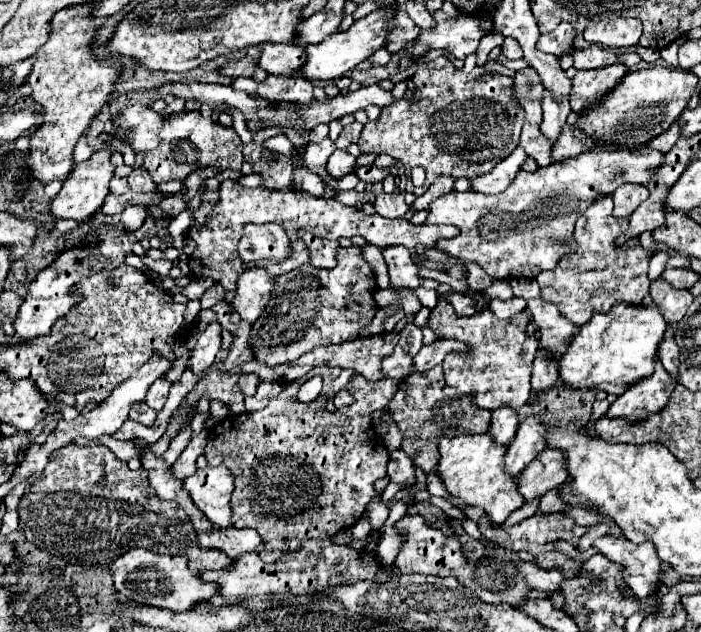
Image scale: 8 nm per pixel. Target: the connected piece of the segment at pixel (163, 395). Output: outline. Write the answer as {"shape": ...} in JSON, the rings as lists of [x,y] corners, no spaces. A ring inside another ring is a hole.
{"shape":[[[159,378],[159,380],[155,380],[155,382],[151,384],[151,388],[147,390],[145,404],[147,404],[149,408],[153,408],[153,410],[157,410],[157,412],[159,412],[159,410],[163,408],[165,400],[167,400],[169,388],[171,388],[171,384],[169,384],[165,378]]]}

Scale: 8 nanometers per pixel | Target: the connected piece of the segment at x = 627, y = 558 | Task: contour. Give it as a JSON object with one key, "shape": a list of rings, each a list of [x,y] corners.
{"shape":[[[605,536],[605,538],[597,538],[593,544],[601,554],[605,554],[607,558],[611,558],[613,562],[621,564],[625,570],[625,578],[629,582],[629,586],[633,588],[633,592],[637,594],[639,600],[647,600],[649,608],[655,610],[659,606],[659,592],[661,592],[661,560],[657,558],[657,550],[651,542],[643,542],[643,544],[633,544],[623,536]]]}

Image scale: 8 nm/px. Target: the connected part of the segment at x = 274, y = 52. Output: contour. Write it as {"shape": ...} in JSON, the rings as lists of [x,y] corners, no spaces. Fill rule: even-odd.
{"shape":[[[263,44],[261,46],[261,68],[275,76],[301,78],[301,74],[293,74],[293,70],[301,70],[305,66],[305,50],[297,44]]]}

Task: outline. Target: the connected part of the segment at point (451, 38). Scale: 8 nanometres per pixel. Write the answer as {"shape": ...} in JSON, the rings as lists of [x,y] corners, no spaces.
{"shape":[[[437,10],[433,16],[437,20],[435,30],[423,30],[421,36],[415,40],[415,44],[429,44],[433,48],[443,48],[459,60],[465,60],[469,54],[475,54],[479,40],[489,32],[493,32],[493,24],[489,30],[485,30],[483,20],[477,16],[463,14],[451,18],[443,10]]]}

